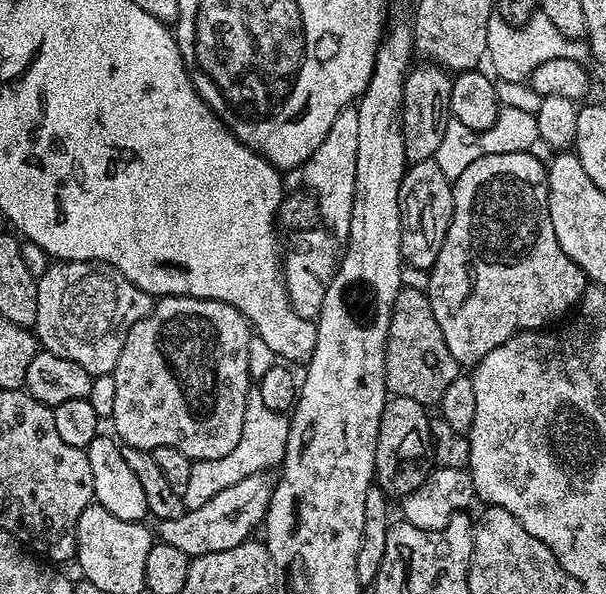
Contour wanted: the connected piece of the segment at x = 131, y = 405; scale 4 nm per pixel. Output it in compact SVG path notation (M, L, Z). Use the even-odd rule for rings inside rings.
M164 297L155 300L153 311L144 319L140 319L136 322L136 324L128 331L128 339L124 339L124 351L120 351L120 359L116 359L116 367L112 374L114 382L116 383L116 399L112 406L112 424L114 424L115 431L113 430L113 432L116 434L117 440L121 442L122 445L130 445L134 449L144 449L147 451L153 451L156 447L176 447L176 451L180 451L185 457L190 458L191 462L222 459L224 455L228 455L228 451L232 451L232 447L236 447L236 443L240 443L240 435L244 431L246 400L252 395L252 377L250 381L250 337L252 341L252 326L250 322L243 317L239 309L232 307L228 303L209 301L208 299L200 299L199 297Z

